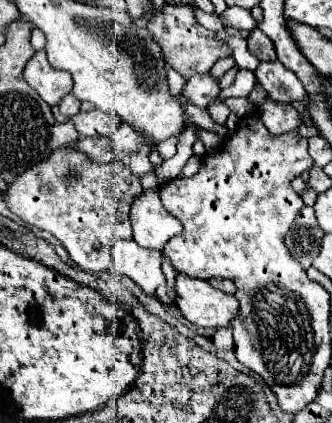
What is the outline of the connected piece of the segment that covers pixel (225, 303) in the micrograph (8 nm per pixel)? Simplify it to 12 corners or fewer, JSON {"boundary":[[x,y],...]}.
{"boundary":[[178,273],[176,307],[198,327],[226,327],[234,295]]}

